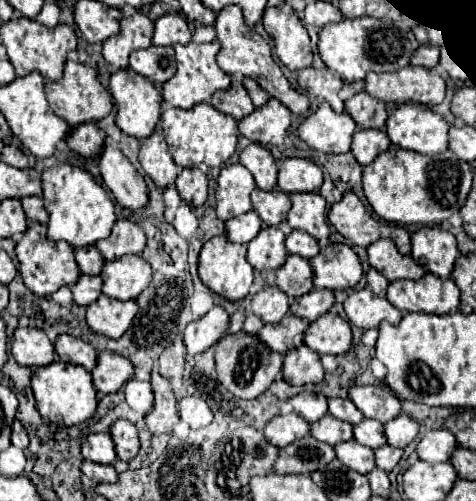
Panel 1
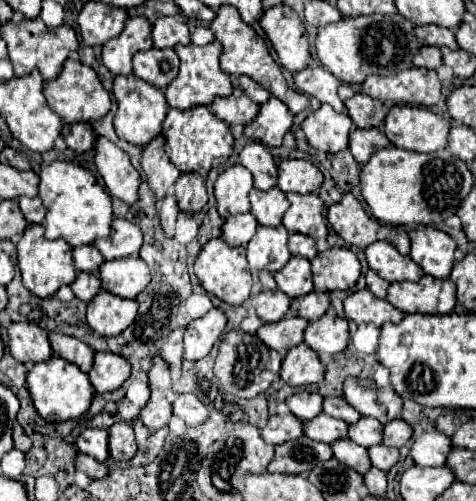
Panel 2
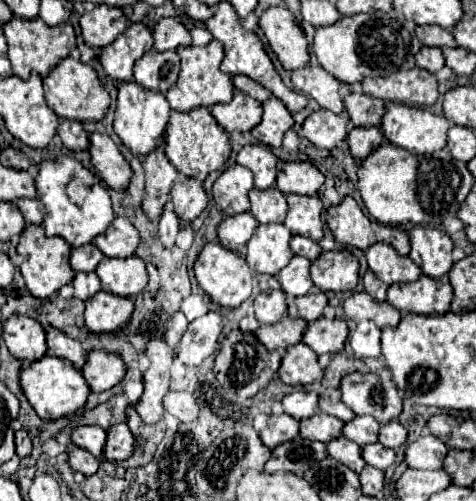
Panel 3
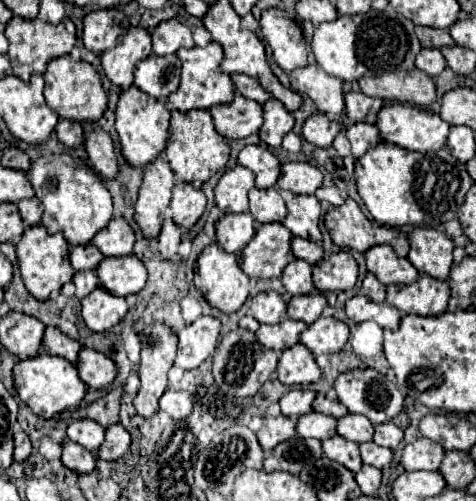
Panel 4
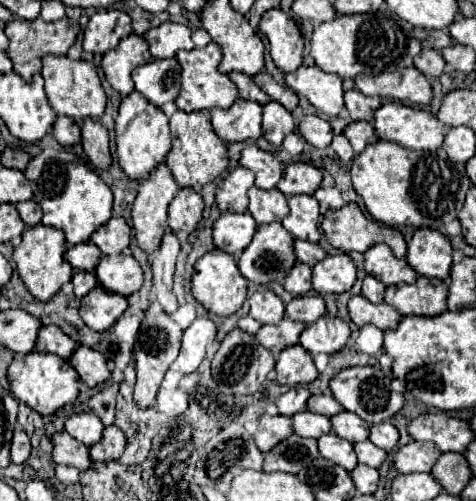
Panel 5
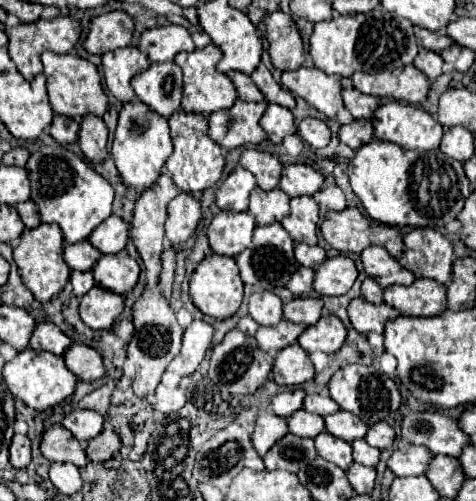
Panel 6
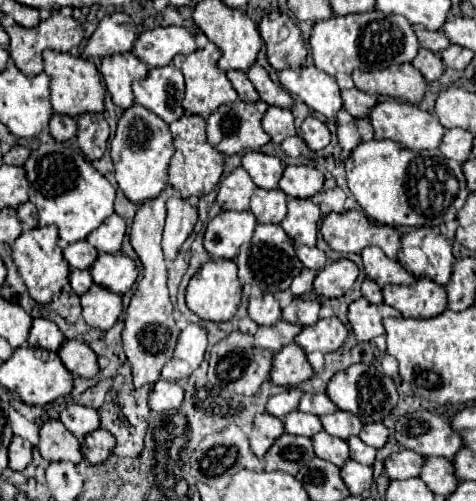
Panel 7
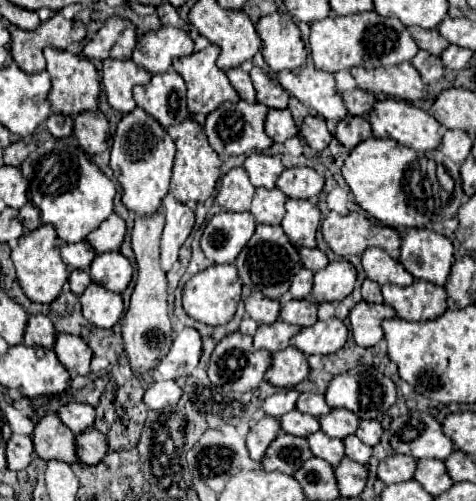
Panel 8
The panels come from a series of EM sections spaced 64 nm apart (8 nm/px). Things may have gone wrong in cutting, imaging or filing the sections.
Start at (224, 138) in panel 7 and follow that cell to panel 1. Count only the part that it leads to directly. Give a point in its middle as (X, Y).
(236, 103)

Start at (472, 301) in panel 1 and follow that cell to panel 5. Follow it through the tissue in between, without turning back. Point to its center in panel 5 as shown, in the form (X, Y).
(463, 289)

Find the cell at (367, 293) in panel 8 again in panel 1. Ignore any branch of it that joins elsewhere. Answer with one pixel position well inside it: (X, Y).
(378, 284)

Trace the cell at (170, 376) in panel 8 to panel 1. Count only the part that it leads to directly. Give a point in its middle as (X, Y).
(200, 335)

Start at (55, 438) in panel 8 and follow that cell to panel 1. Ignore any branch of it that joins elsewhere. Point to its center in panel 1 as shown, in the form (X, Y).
(100, 473)

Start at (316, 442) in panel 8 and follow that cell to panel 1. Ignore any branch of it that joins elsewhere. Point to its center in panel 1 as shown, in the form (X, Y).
(358, 457)

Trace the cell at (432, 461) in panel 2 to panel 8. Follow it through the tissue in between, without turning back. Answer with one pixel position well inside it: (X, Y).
(395, 470)

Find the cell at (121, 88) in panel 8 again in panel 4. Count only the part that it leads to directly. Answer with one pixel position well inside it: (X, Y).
(118, 64)

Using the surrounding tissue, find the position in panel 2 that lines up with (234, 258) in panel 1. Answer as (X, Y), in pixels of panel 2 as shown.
(234, 258)

